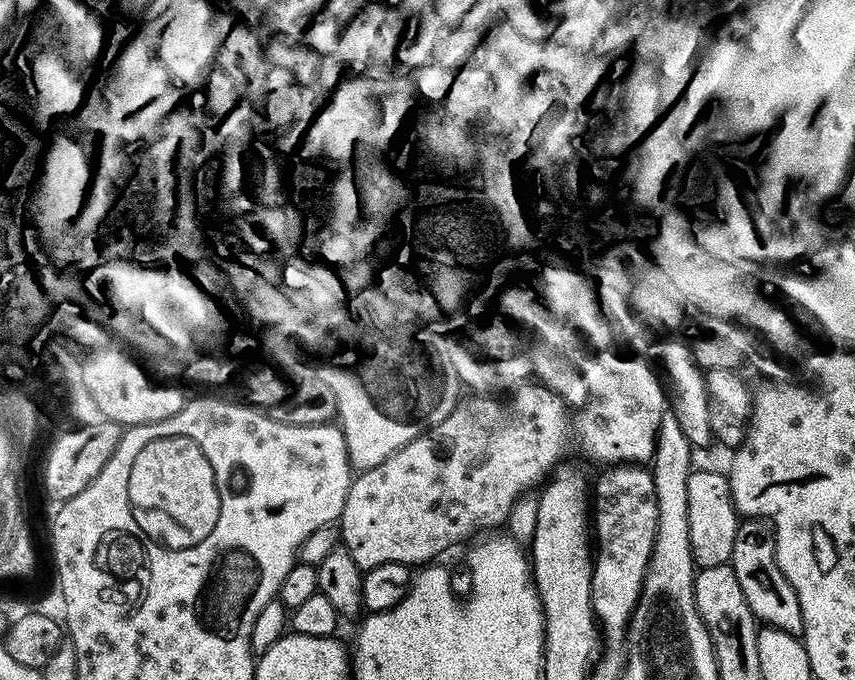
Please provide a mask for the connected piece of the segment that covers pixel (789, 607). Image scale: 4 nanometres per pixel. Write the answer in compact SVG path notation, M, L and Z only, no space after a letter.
M741 519L740 529L734 538L730 563L738 578L738 586L742 586L742 594L746 594L746 602L757 621L791 636L800 636L804 630L804 623L802 610L798 606L798 594L792 589L778 566L774 533L767 520Z

